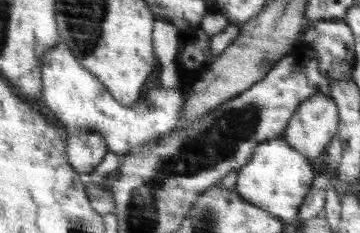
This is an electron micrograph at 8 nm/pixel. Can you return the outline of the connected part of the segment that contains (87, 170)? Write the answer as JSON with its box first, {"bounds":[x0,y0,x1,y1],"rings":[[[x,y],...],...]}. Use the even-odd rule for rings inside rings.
{"bounds":[66,131,108,186],"rings":[[[98,131],[69,135],[67,138],[66,152],[69,153],[69,162],[73,168],[82,175],[82,181],[88,186],[92,171],[96,171],[102,157],[108,152],[106,139]]]}

